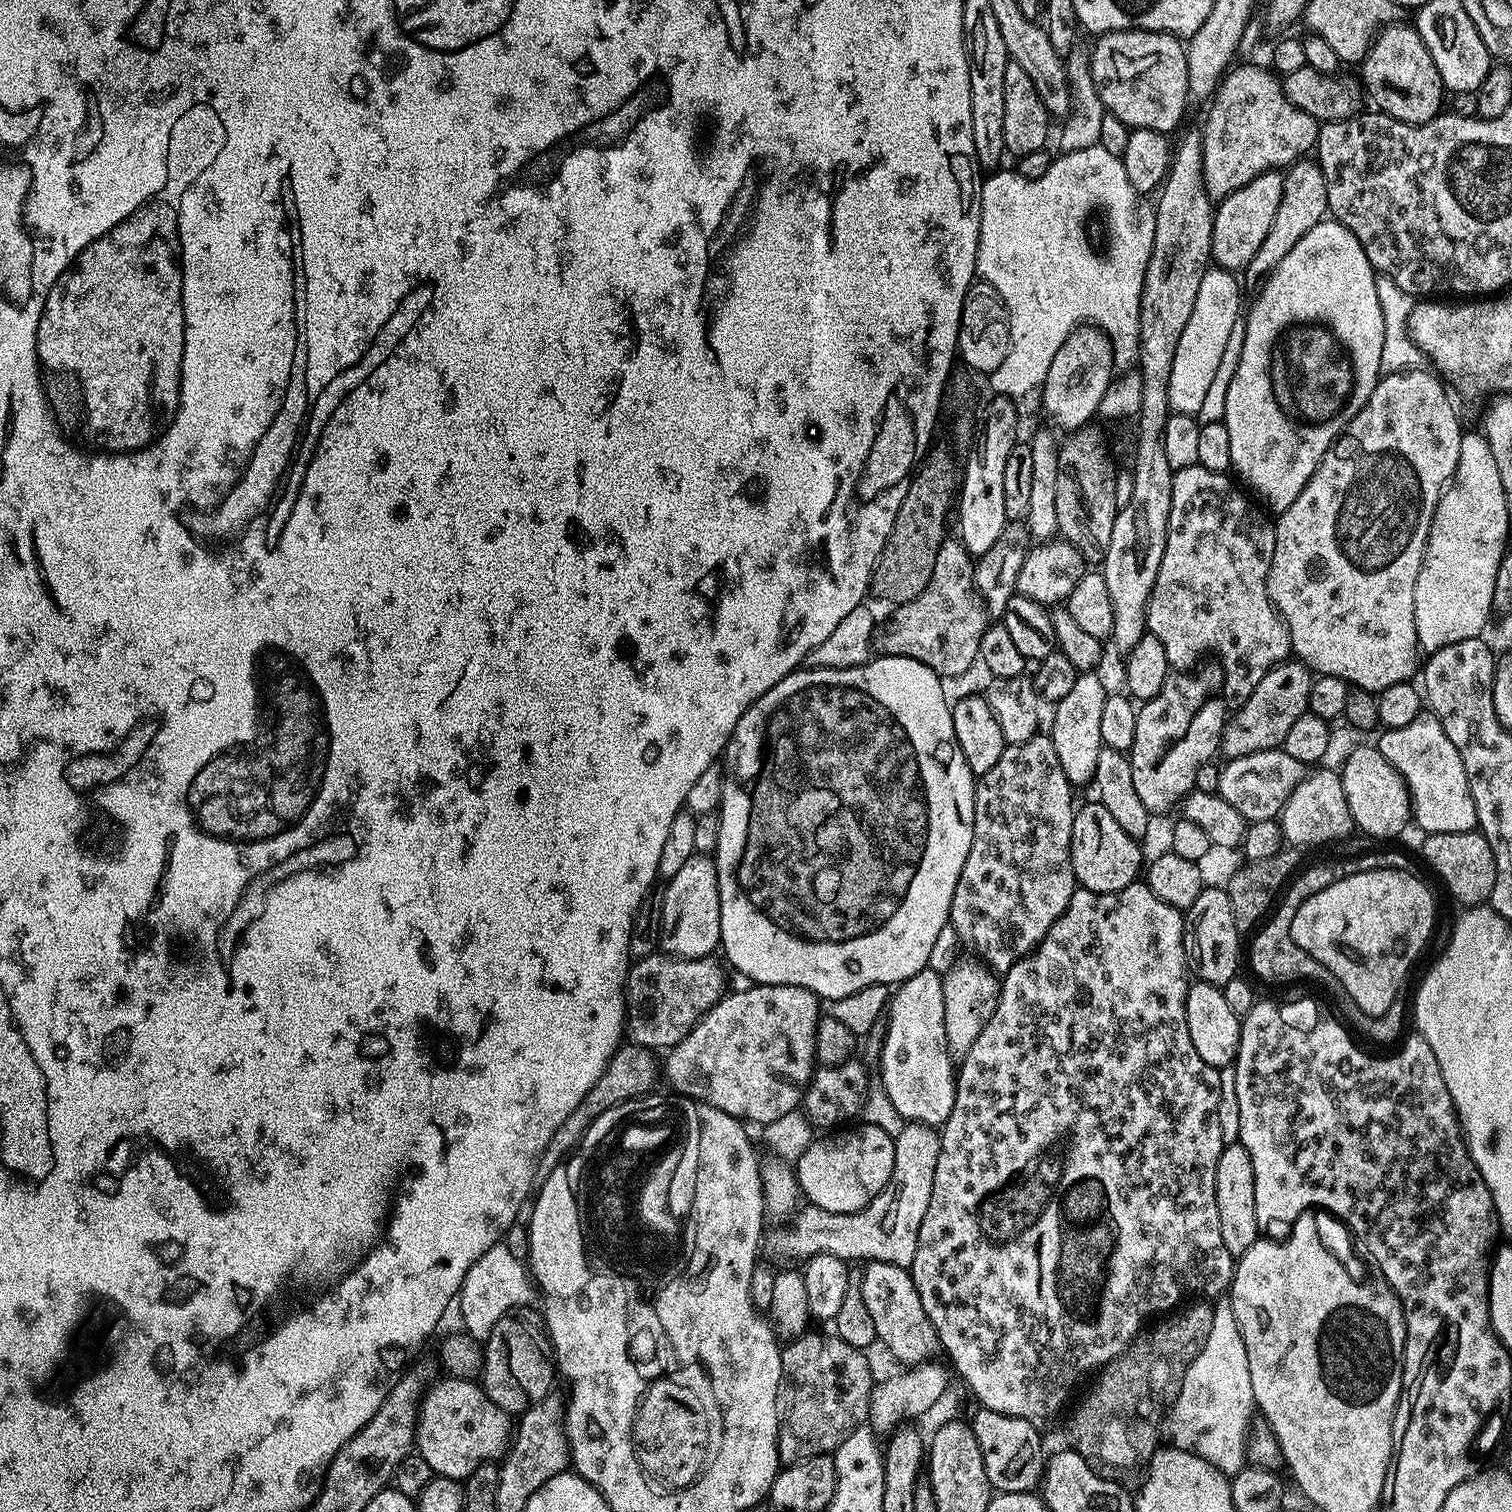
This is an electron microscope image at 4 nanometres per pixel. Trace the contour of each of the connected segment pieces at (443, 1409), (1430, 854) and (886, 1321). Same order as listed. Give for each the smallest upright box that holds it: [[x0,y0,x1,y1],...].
[[415,1378,510,1481],[1420,830,1496,906],[862,1260,938,1366]]

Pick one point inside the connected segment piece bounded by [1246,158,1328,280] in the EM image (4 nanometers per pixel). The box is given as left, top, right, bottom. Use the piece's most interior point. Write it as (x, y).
(1304, 204)

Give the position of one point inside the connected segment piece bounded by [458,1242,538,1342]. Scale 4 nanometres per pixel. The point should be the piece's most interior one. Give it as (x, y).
(498, 1283)

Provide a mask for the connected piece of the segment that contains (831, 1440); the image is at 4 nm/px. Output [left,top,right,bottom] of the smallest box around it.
[780,1330,874,1466]

